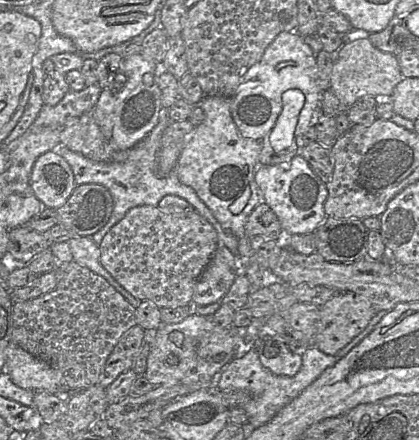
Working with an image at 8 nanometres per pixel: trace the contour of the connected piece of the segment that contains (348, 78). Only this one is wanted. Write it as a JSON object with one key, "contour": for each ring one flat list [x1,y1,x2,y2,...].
{"contour":[[368,38,346,40,334,55,330,89,342,105,349,108,364,97,390,99,403,78,397,56,376,48]]}

